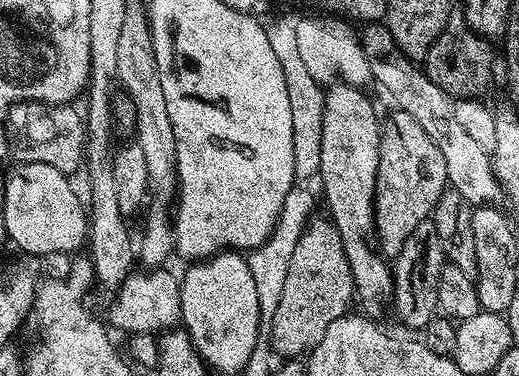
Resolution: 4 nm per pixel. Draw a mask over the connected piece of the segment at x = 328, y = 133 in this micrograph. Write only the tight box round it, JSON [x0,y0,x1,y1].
[318,81,393,316]

